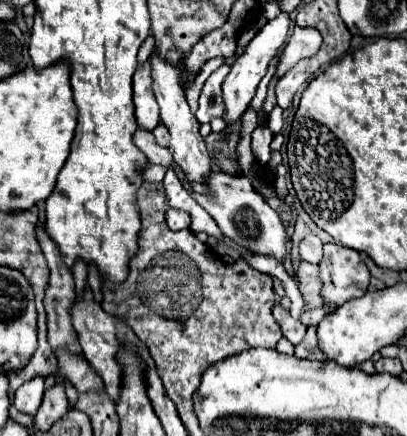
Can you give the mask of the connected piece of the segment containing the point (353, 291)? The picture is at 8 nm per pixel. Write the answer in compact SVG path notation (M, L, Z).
M323 244L319 276L323 280L325 306L341 306L347 300L359 298L369 286L369 268L359 258L359 252L339 244Z

